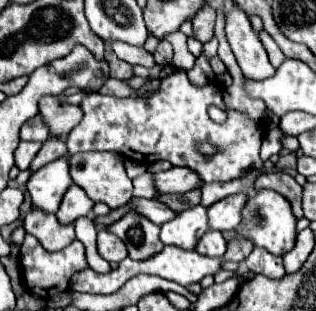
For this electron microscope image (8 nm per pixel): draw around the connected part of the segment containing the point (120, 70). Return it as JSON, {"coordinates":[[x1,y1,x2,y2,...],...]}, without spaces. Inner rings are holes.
{"coordinates":[[107,45,107,51,105,51,105,59,109,61,111,77,115,77,115,79,129,79,129,77,133,75,131,65,129,65,129,63,125,63,125,61,121,61,109,45]]}

